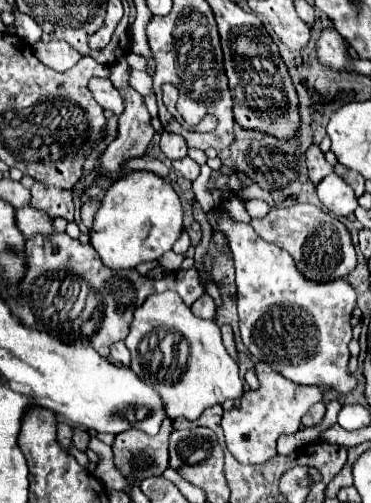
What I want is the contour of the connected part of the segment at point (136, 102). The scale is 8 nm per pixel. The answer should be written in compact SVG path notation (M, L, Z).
M122 55L122 57L116 61L116 65L110 67L110 81L112 81L112 85L120 91L120 95L122 95L122 99L124 99L124 113L120 115L120 121L118 121L118 137L116 137L116 139L106 147L106 151L102 153L100 165L94 167L90 173L82 175L82 179L72 187L72 191L78 193L78 195L84 195L84 191L86 191L88 187L92 187L92 185L96 183L96 179L106 177L108 173L122 173L122 165L124 165L126 161L144 155L144 151L146 151L146 147L148 147L148 143L150 143L150 139L152 139L152 135L154 135L154 129L152 129L152 123L150 123L150 115L148 115L148 109L146 109L146 105L144 105L144 97L142 97L136 89L132 89L132 85L128 83L128 79L130 79L130 65L128 65L128 61L126 61L126 55Z

